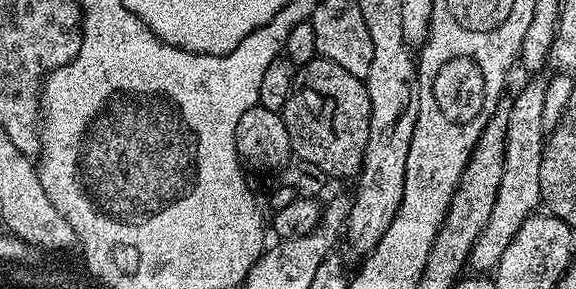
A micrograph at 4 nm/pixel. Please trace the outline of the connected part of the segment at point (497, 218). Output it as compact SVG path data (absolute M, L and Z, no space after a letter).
M523 107L515 108L515 119L507 122L507 140L505 141L505 159L503 172L493 201L493 211L483 231L477 237L471 249L470 266L475 266L479 273L487 273L499 266L499 258L509 249L517 229L521 229L523 222L536 214L540 206L539 178L541 177L541 157L545 142L545 130L542 123L535 123L535 115L527 119L527 111Z

